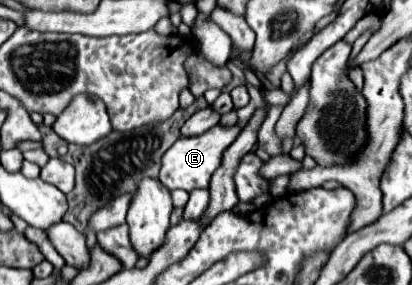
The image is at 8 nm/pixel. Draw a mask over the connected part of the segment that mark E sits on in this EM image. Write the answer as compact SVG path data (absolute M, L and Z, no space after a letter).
M216 124L214 128L210 128L208 132L200 134L200 136L190 136L190 138L178 138L176 144L164 154L162 158L162 168L160 168L160 182L168 188L168 190L176 190L182 188L186 192L192 192L194 188L208 188L210 184L210 176L214 174L214 170L220 166L222 162L222 152L236 140L236 136L240 134L240 126L222 126Z

